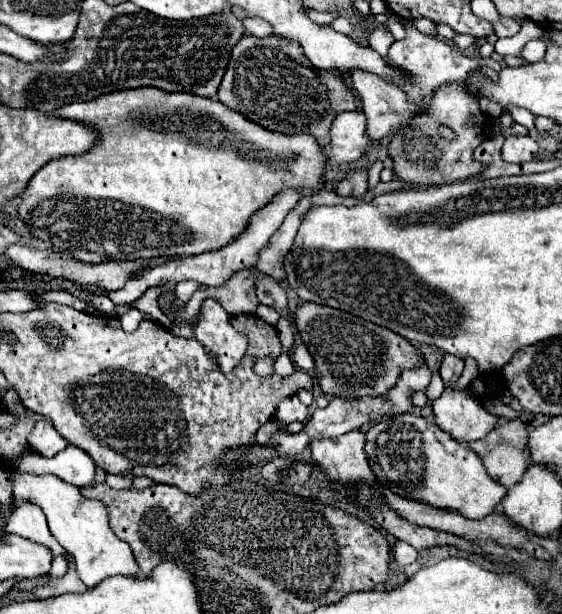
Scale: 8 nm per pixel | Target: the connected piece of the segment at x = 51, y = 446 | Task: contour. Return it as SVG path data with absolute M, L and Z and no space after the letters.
M48 419L36 421L36 425L28 437L28 443L42 457L54 457L58 451L68 447L66 439L62 439L62 435L58 435L58 431L54 429L54 425Z

